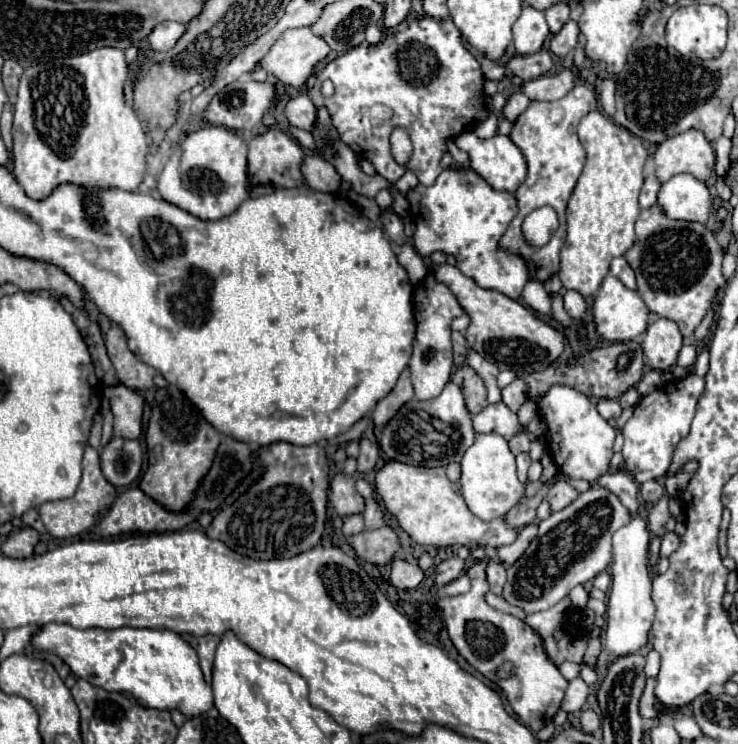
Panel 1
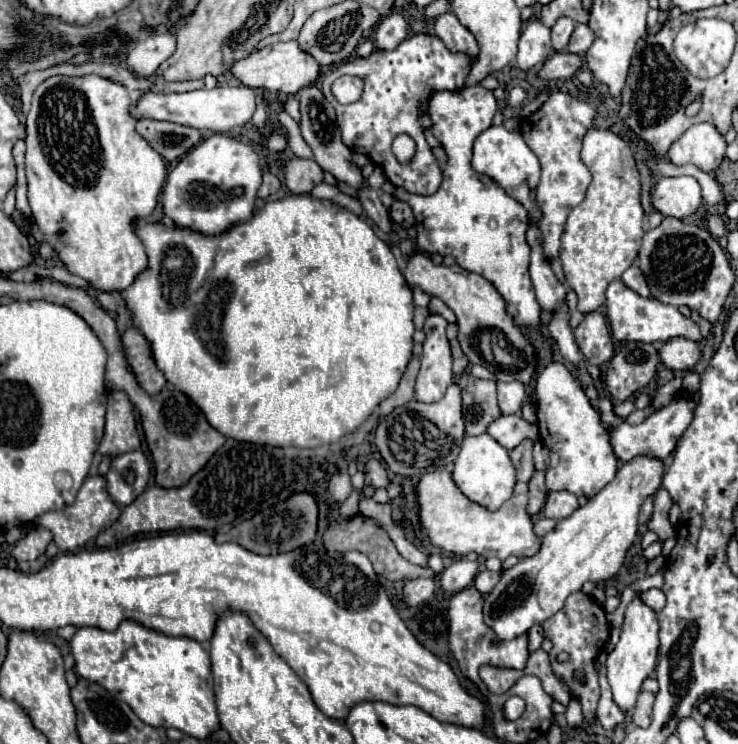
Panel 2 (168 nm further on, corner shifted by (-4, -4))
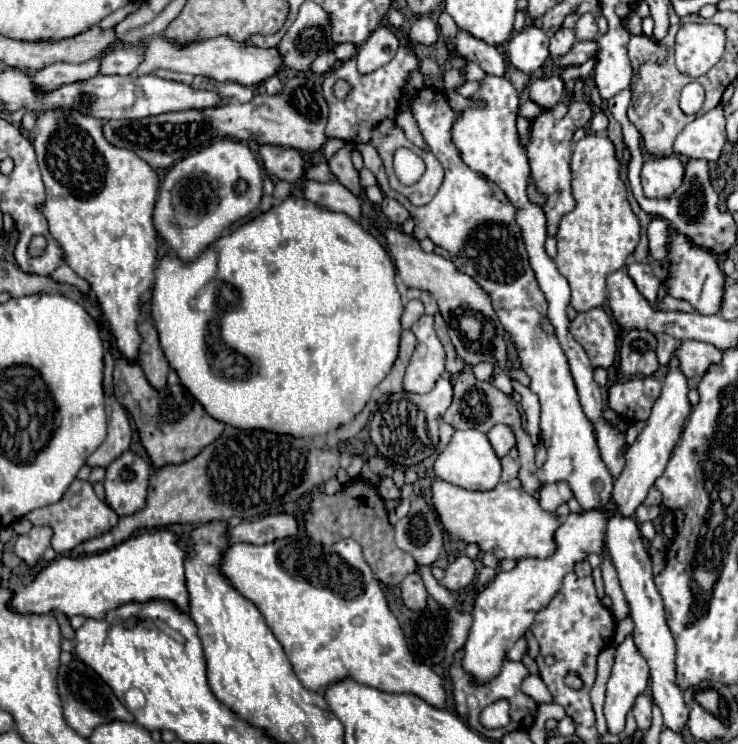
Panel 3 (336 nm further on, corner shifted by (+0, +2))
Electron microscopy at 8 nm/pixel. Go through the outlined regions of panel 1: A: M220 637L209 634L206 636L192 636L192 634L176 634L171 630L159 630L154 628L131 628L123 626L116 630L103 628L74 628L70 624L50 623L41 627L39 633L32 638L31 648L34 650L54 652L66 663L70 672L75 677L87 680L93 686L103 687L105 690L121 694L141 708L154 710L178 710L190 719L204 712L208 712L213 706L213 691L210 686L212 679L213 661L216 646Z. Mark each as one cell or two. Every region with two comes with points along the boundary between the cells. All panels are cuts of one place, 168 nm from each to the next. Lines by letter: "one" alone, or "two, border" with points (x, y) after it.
A: two, border (182, 635), (196, 652), (202, 675), (209, 684)

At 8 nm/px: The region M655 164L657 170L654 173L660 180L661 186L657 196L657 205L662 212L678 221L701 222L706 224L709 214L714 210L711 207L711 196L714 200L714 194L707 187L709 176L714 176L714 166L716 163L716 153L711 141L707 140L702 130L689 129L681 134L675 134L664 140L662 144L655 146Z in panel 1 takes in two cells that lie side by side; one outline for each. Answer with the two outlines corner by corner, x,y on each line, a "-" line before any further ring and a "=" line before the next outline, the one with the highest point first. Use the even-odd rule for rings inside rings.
689,129
675,134
655,146
654,150
657,150
657,170
654,173
662,183
681,173
695,175
704,183
709,182
709,176
714,176
716,153
702,130
=
677,174
661,183
657,205
672,220
706,224
710,212
714,210
714,206
711,207
711,196
714,200
714,194
711,188
709,194
708,186
695,178
695,175

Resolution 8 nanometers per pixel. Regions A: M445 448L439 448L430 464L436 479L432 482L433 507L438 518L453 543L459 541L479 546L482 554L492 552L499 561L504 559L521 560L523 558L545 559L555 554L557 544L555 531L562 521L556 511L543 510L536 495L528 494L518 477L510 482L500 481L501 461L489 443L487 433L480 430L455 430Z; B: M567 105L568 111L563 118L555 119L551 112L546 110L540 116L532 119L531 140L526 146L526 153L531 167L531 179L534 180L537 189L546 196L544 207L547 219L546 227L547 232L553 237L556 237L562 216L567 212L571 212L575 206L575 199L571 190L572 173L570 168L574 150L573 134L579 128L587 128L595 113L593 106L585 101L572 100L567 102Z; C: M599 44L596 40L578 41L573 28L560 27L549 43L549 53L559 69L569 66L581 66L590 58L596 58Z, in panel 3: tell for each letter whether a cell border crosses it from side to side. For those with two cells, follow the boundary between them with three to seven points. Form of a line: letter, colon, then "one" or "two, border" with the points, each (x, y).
A: two, border (436, 479), (442, 479), (471, 490), (491, 489), (500, 482)
B: one
C: two, border (578, 41), (567, 53), (553, 60)

